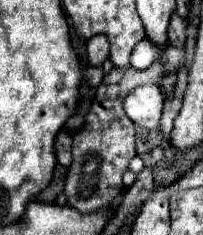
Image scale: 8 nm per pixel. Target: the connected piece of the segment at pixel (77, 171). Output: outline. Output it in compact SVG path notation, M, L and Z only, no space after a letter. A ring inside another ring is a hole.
M170 46L166 50L166 62L154 62L146 70L134 70L134 68L112 68L104 80L100 82L96 90L94 104L90 112L86 114L86 126L74 134L72 142L72 156L74 162L68 168L68 180L64 186L64 194L68 196L68 206L88 214L94 212L106 204L112 204L124 190L122 186L122 174L128 170L130 160L136 156L134 150L134 126L126 118L122 110L122 102L126 94L140 86L140 84L156 84L158 78L166 70L178 70L180 60L184 58L186 50L184 48L174 48Z

